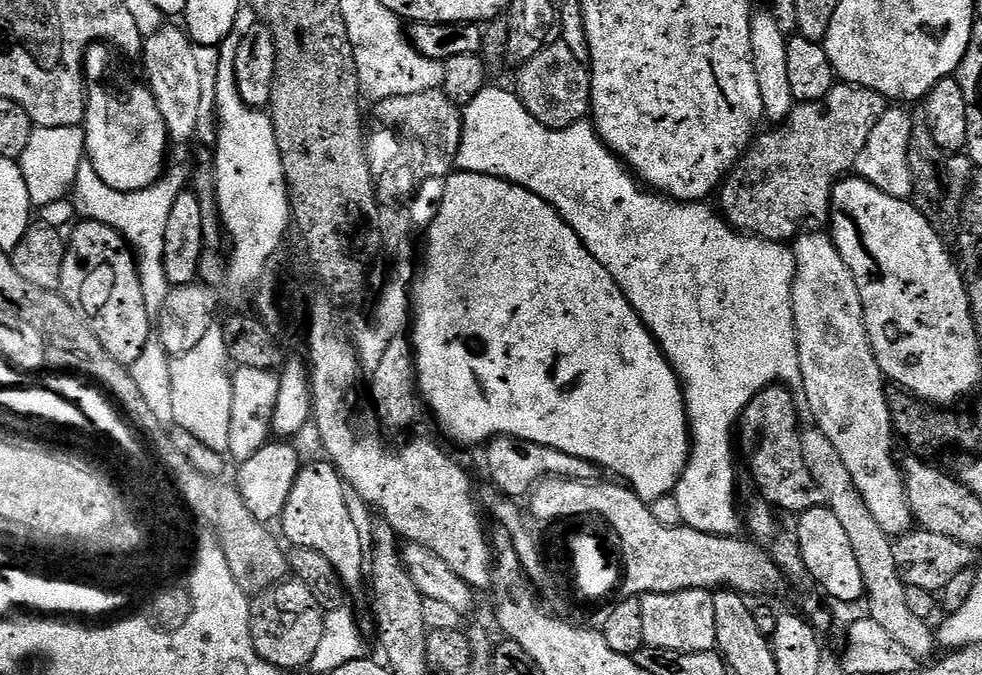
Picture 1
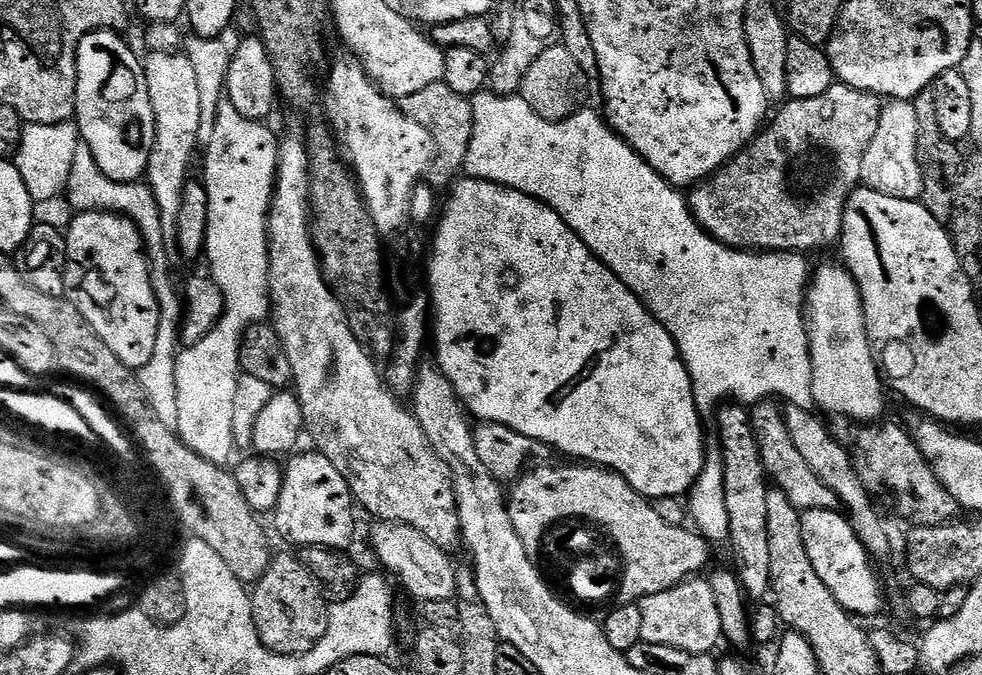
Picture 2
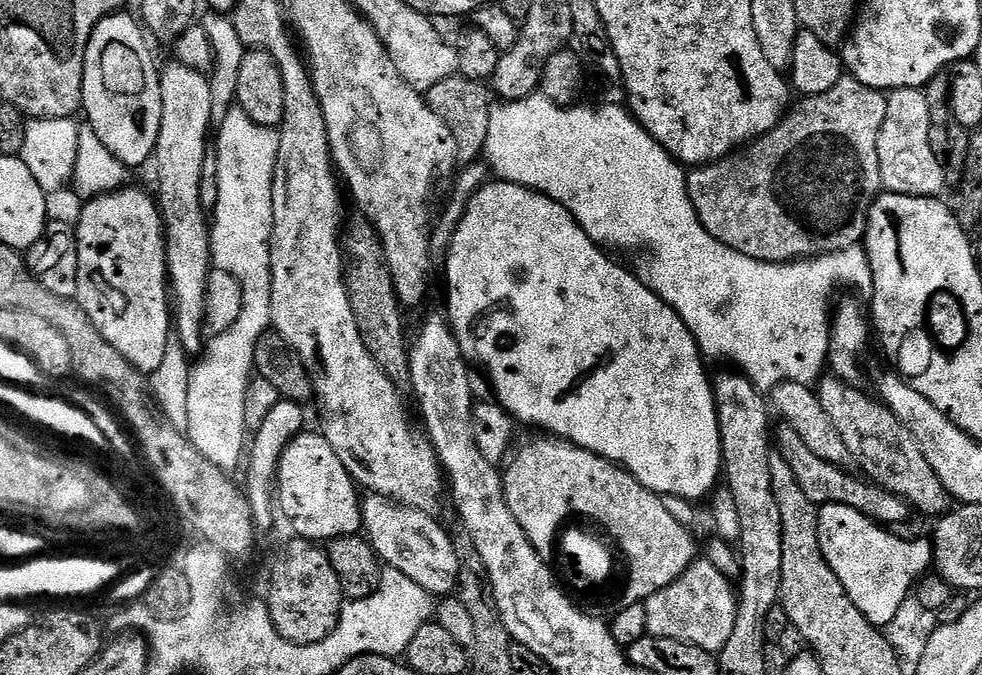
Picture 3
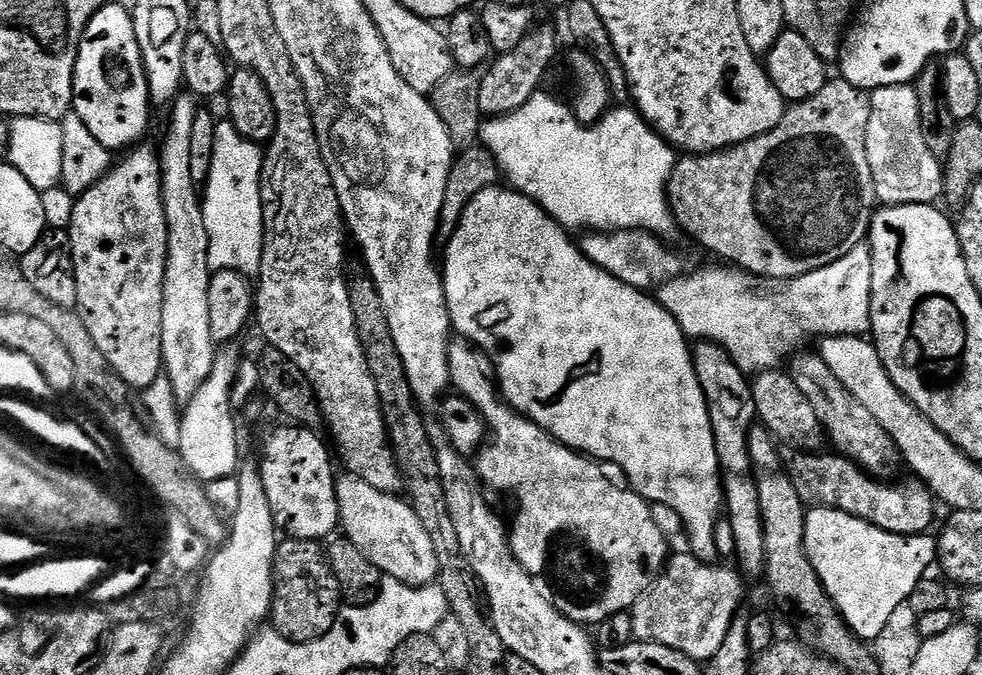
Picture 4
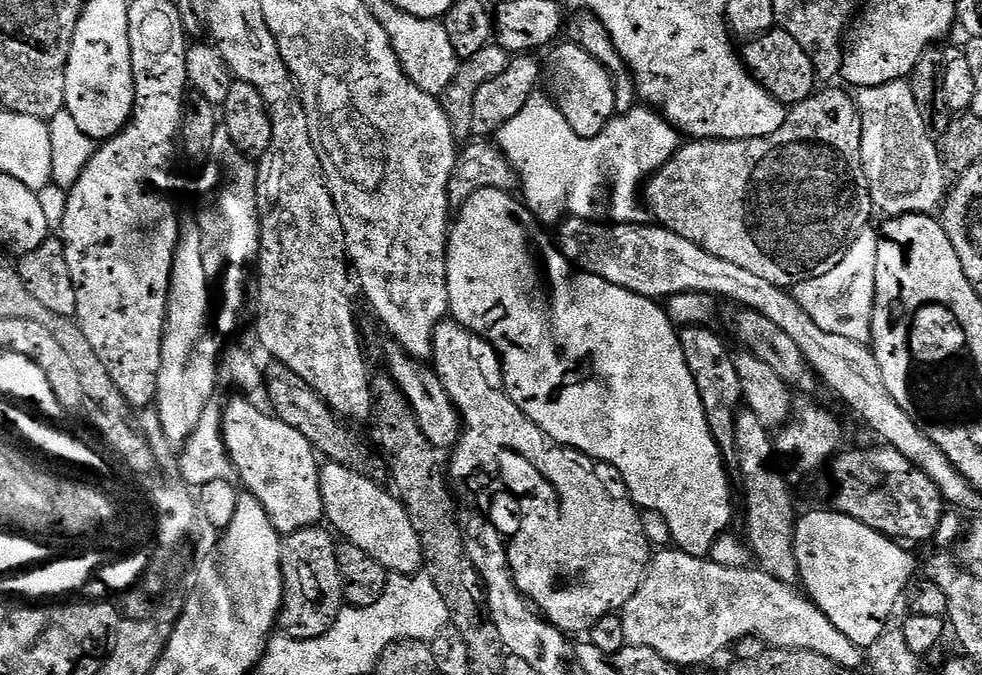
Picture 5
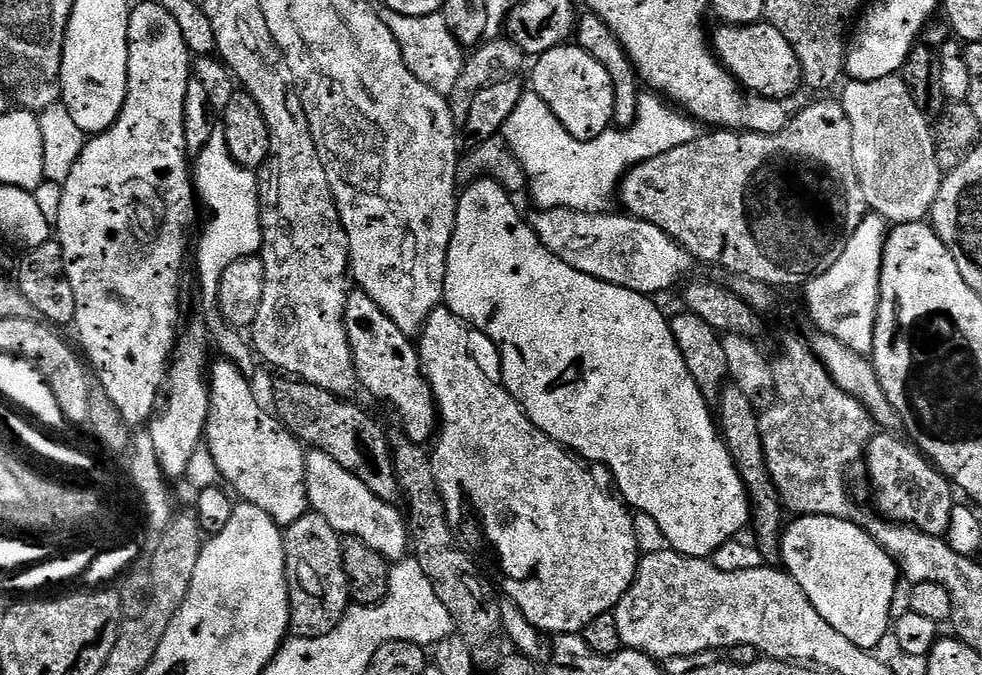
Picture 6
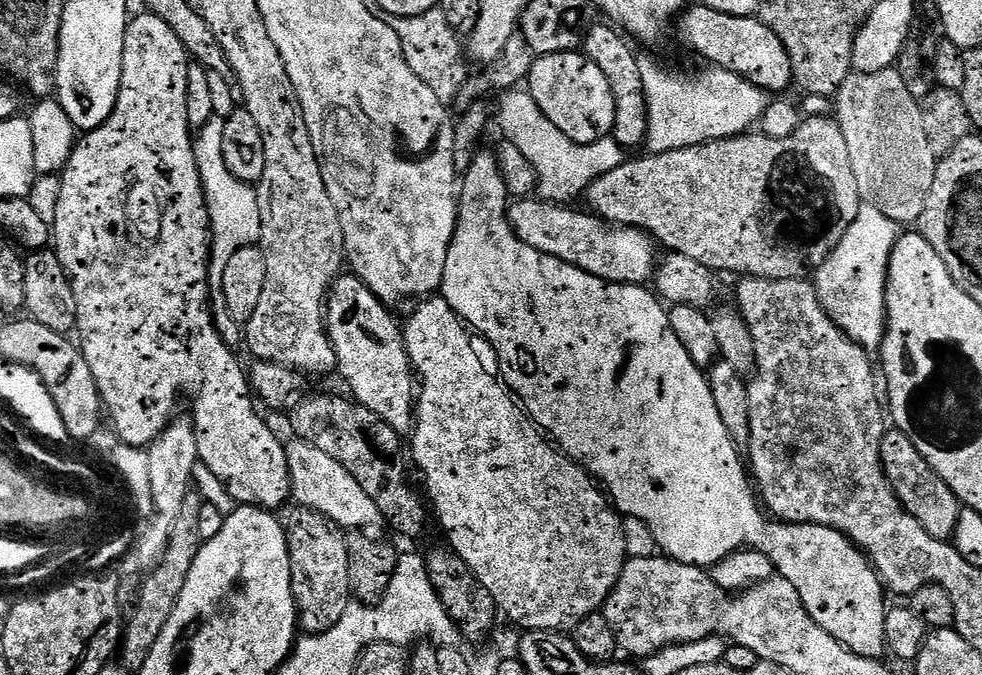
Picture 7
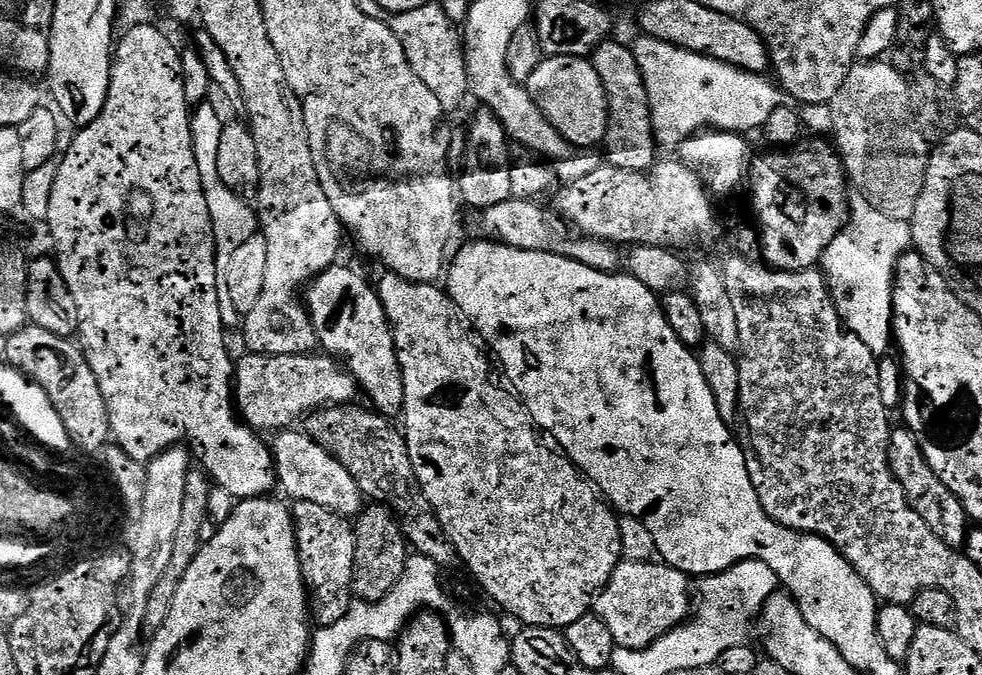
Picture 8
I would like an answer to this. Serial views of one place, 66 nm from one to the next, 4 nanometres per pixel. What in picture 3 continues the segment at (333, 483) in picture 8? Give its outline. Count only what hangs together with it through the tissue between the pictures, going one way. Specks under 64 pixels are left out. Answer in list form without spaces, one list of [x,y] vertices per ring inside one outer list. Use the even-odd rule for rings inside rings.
[[[368,494],[362,500],[362,532],[369,544],[376,551],[376,555],[387,567],[398,570],[410,578],[422,590],[426,590],[433,597],[444,598],[456,584],[460,572],[460,560],[456,557],[456,548],[451,540],[436,526],[435,522],[427,516],[427,511],[419,508],[410,508],[399,502],[393,502],[379,494]]]

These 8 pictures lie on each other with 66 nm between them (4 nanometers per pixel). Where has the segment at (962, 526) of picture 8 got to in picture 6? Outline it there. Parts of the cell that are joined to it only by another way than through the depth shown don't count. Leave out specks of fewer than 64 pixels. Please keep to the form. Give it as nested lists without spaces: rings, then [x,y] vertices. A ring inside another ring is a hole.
[[[888,430],[873,435],[862,461],[863,467],[868,467],[868,480],[876,491],[875,511],[893,524],[906,524],[927,536],[944,538],[954,505],[953,485],[915,443],[892,435],[896,434]]]

